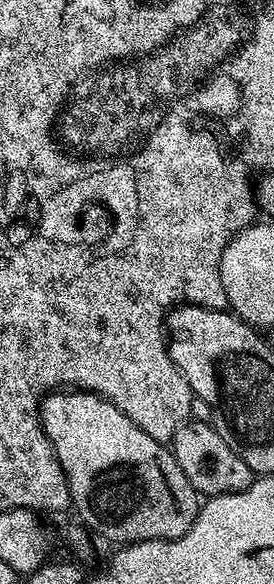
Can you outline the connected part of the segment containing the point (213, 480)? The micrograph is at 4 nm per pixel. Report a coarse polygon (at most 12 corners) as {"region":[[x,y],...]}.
{"region":[[211,422],[183,423],[170,450],[201,496],[233,495],[254,473]]}

